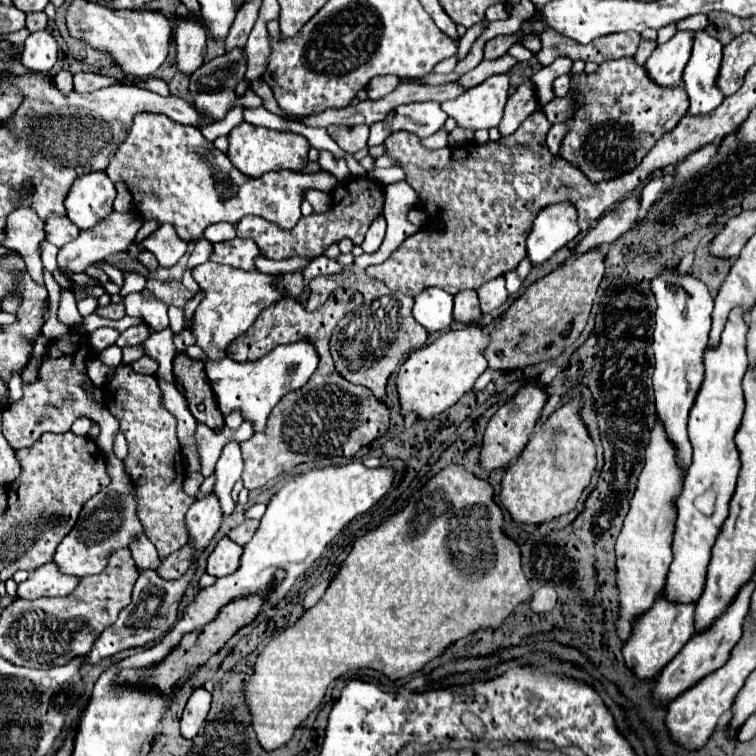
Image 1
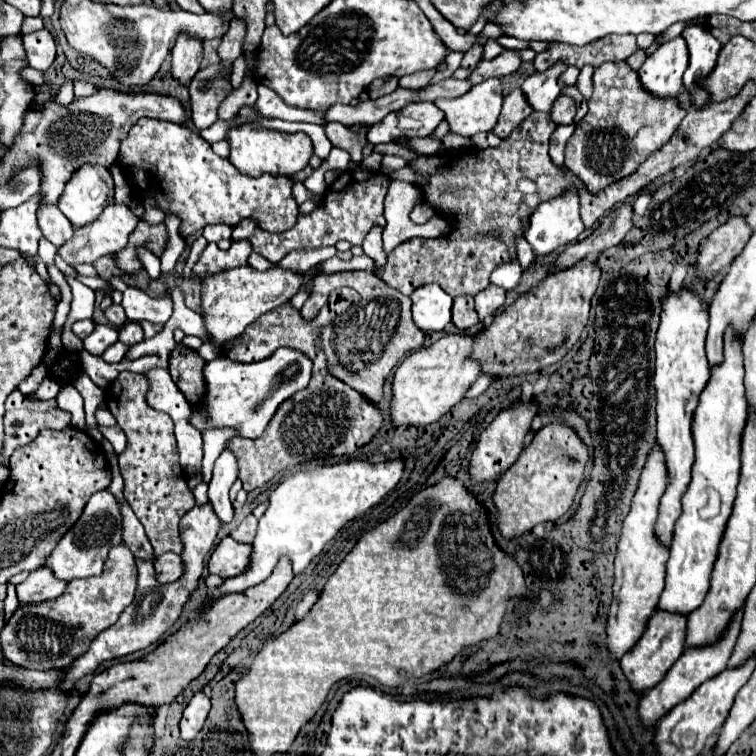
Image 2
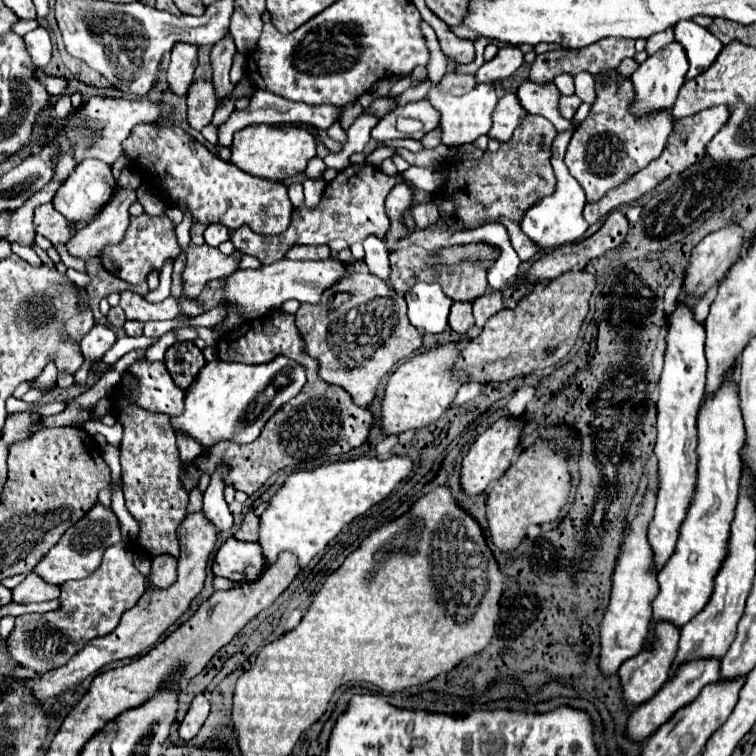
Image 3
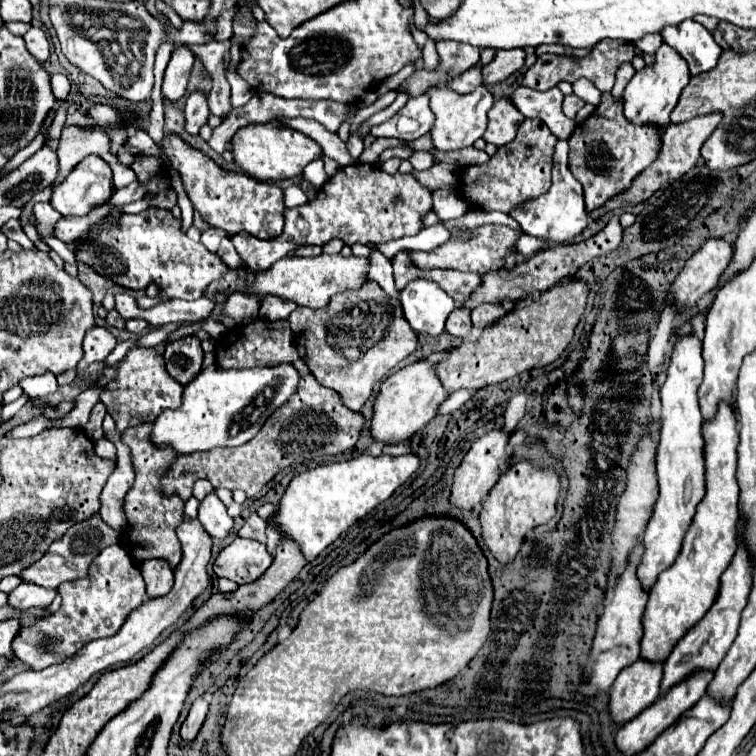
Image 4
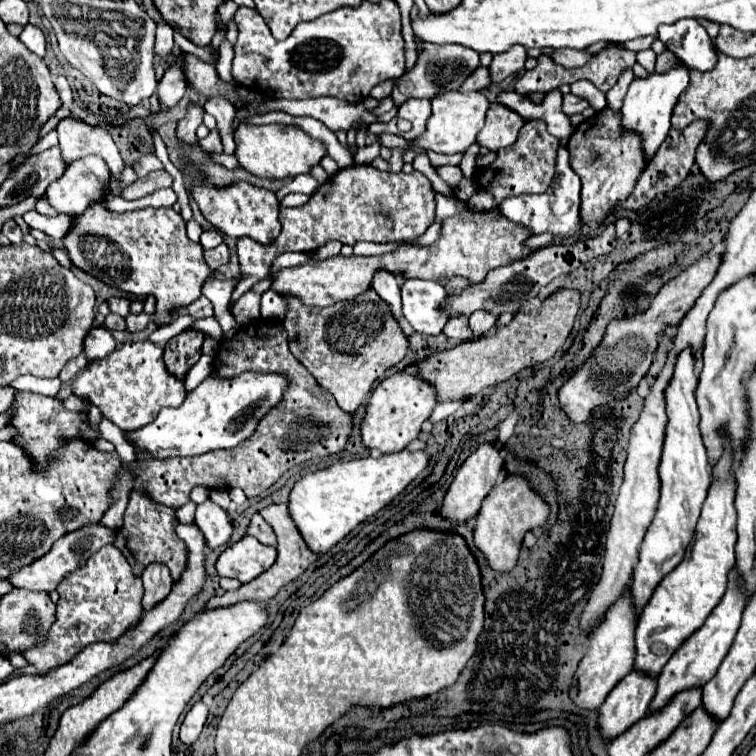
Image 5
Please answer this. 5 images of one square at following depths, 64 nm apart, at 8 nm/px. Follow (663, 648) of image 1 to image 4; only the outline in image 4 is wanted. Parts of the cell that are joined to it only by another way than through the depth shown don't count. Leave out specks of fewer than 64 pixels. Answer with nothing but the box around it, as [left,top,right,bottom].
[608,660,662,726]

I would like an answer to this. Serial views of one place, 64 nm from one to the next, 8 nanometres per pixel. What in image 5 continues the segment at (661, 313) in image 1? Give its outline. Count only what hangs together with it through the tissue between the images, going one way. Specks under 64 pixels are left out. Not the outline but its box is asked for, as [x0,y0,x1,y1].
[632,348,710,620]

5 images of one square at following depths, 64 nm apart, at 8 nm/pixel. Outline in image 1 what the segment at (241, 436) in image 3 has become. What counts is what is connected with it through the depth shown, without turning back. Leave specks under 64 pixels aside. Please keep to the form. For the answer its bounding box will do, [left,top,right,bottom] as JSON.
[206,342,318,432]

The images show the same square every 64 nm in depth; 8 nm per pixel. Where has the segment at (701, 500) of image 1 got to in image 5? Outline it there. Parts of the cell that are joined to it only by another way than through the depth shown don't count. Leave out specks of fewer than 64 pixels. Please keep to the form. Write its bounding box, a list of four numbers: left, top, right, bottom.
[634,452,736,676]

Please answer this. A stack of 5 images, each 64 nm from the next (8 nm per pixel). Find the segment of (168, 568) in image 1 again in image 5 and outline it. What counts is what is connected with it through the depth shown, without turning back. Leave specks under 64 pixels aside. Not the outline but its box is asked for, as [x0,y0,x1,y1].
[142,564,172,612]

